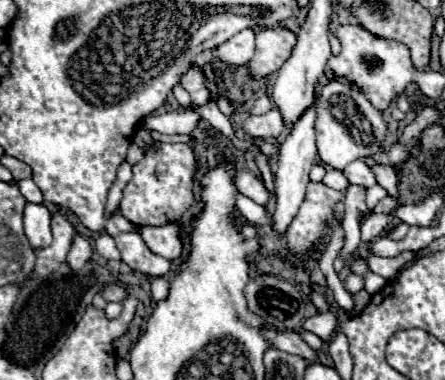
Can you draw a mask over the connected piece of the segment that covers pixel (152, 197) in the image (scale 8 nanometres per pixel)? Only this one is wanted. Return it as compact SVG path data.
M144 126L134 134L134 142L142 146L154 144L154 148L134 164L134 178L124 188L120 214L136 226L162 226L178 220L194 204L194 174L198 166L194 150L188 144L158 144Z

